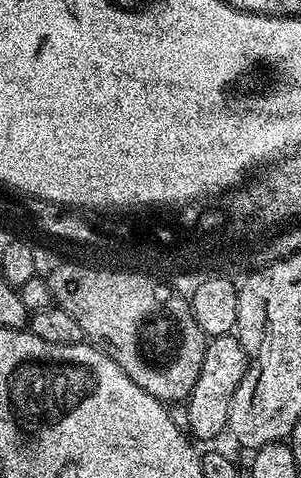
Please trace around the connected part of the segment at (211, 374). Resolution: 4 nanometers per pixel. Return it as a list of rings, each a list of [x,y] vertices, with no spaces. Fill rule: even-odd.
[[[234,335],[216,336],[206,341],[197,380],[185,401],[189,416],[187,432],[196,441],[211,442],[215,436],[222,434],[227,428],[231,399],[241,378],[247,372],[247,362],[247,354]]]

